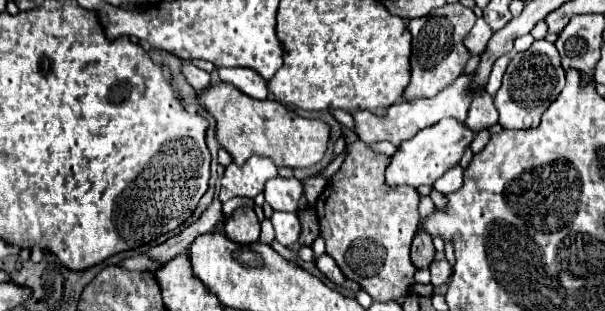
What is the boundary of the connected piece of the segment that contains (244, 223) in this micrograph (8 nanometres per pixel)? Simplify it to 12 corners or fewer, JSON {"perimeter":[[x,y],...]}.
{"perimeter":[[238,207],[226,221],[224,235],[240,245],[260,237],[252,207]]}

